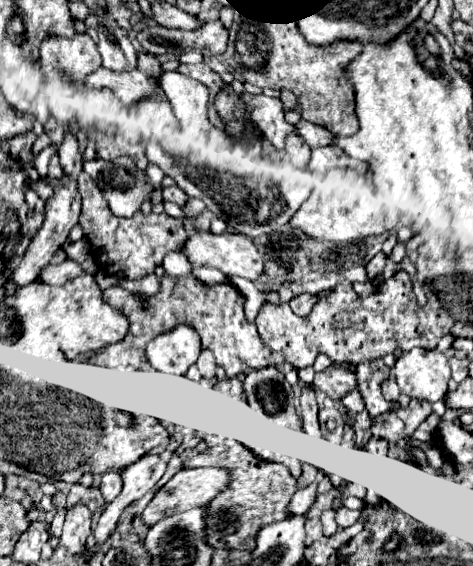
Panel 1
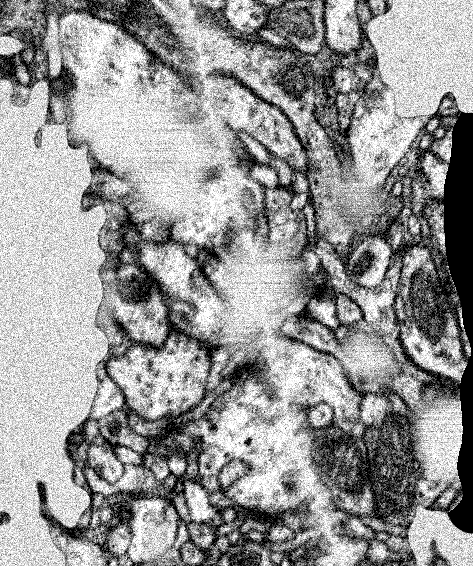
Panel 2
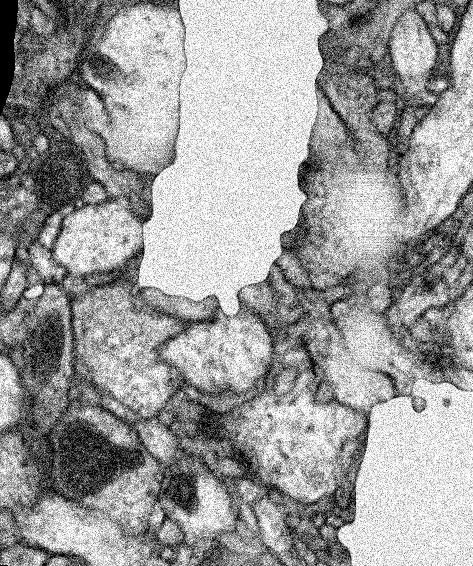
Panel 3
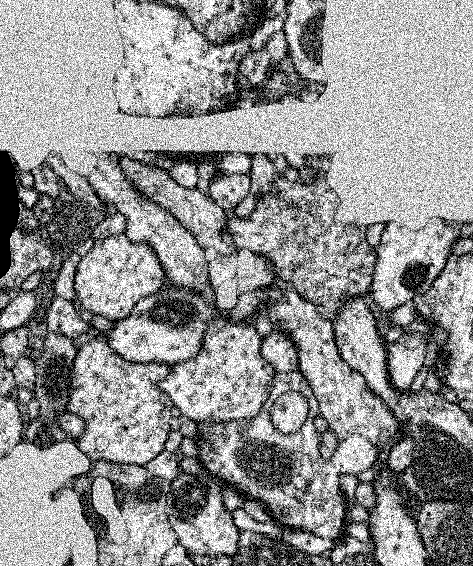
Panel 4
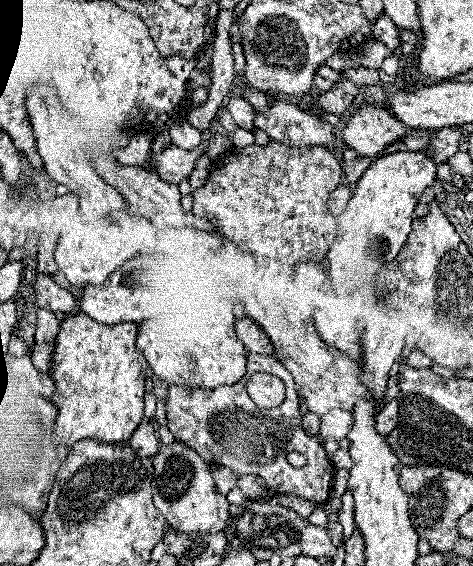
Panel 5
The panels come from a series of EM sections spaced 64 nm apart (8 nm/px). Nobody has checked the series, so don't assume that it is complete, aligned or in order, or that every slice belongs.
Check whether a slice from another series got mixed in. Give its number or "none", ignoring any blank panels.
1

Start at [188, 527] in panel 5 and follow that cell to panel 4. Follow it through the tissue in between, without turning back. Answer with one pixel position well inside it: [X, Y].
[196, 510]

